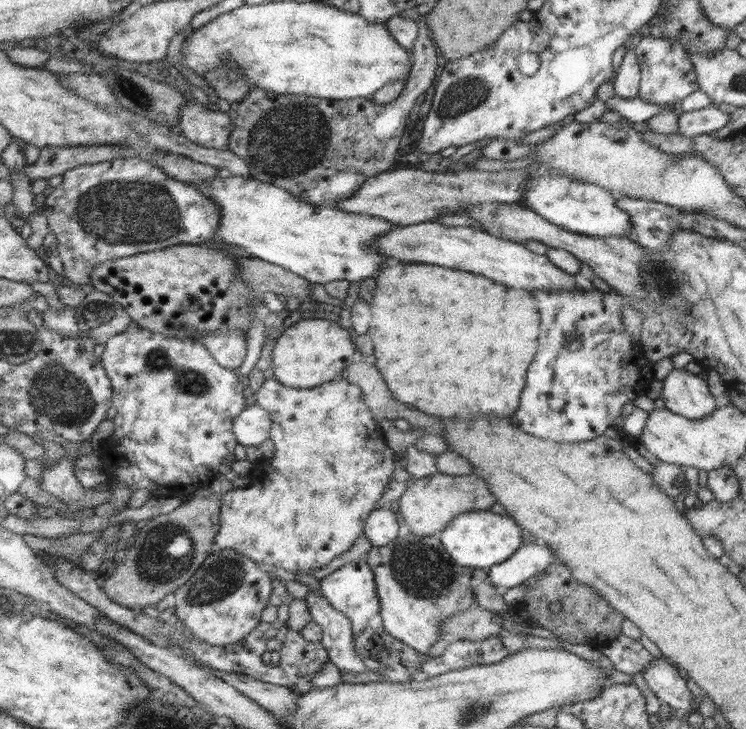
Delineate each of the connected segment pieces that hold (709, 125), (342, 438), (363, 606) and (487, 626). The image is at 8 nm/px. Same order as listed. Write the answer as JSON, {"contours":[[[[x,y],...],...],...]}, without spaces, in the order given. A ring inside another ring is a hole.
{"contours":[[[[709,105],[691,112],[681,112],[677,117],[677,130],[680,135],[693,138],[707,135],[724,127],[730,119],[730,113],[723,113],[717,105]]],[[[343,378],[311,389],[290,388],[276,379],[265,380],[254,395],[257,398],[255,404],[262,406],[271,413],[273,430],[271,430],[270,440],[274,443],[275,456],[271,460],[261,462],[257,468],[252,470],[253,484],[251,484],[249,490],[233,489],[221,496],[221,526],[220,531],[217,532],[213,553],[232,548],[239,554],[245,554],[259,563],[267,563],[272,567],[284,568],[286,571],[293,573],[312,574],[317,568],[327,566],[331,560],[335,560],[343,552],[347,552],[355,544],[355,540],[361,534],[364,534],[367,519],[375,510],[375,504],[385,496],[387,484],[393,482],[393,472],[397,472],[397,452],[393,451],[393,448],[389,448],[389,440],[385,440],[385,432],[381,431],[381,424],[379,424],[381,420],[373,417],[365,397],[363,397],[361,387],[351,385],[349,381],[345,381]]],[[[359,559],[356,562],[349,562],[342,567],[333,571],[320,581],[320,590],[325,598],[337,609],[346,614],[351,619],[351,628],[353,628],[353,642],[358,642],[362,638],[363,633],[369,626],[369,618],[373,614],[379,614],[381,610],[380,596],[377,594],[376,576],[374,575],[371,565],[364,559]]],[[[479,606],[458,612],[446,618],[442,624],[445,635],[455,636],[457,641],[483,641],[501,637],[501,614]]]]}

